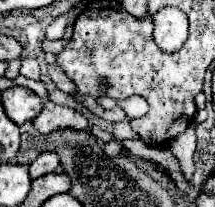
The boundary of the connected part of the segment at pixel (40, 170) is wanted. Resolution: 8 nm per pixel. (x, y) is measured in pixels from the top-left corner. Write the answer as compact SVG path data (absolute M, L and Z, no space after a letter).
M41 153L31 165L29 165L29 175L31 179L43 177L47 173L53 173L59 167L59 157L55 153Z

